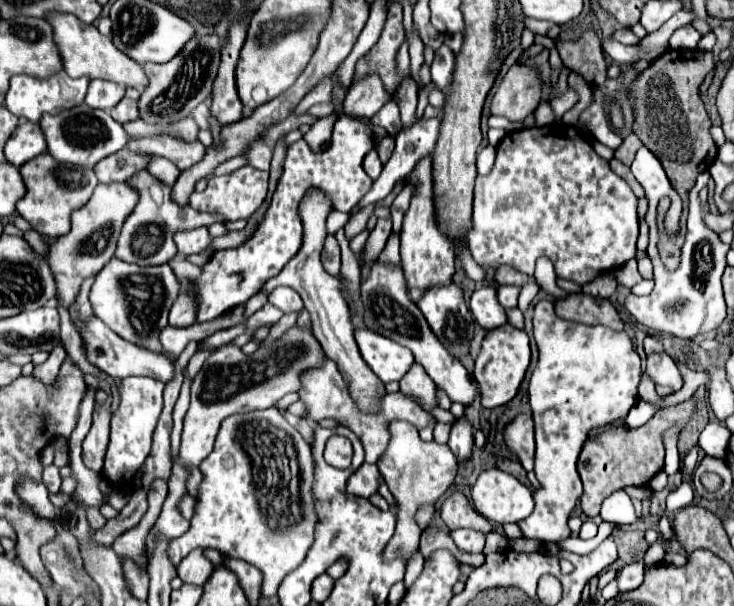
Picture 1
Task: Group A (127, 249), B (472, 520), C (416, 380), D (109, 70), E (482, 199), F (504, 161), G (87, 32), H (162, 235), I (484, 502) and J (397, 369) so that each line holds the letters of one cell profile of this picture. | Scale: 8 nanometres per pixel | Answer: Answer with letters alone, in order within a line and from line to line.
A H
B
C
D G
E F
I
J

